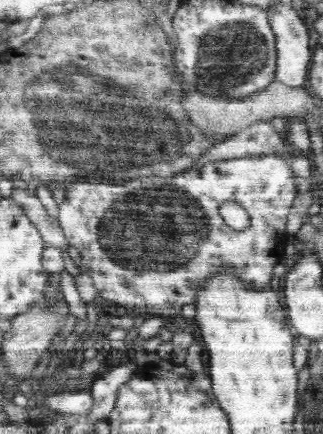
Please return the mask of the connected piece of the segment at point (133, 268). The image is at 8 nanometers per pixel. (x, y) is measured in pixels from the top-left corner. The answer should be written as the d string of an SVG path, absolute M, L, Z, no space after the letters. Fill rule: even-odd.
M268 154L259 156L246 156L243 158L234 158L230 160L216 160L216 162L208 162L204 166L200 166L200 170L186 170L180 174L171 177L152 177L128 179L120 183L112 183L109 181L86 180L73 181L70 185L65 186L65 198L59 204L59 221L68 244L70 246L69 255L76 265L86 264L89 266L89 275L92 277L93 283L99 293L99 297L109 302L127 306L130 308L140 308L148 315L176 316L180 313L184 304L195 304L198 292L202 290L204 283L218 273L234 273L238 275L246 285L254 284L260 290L270 283L276 282L272 276L272 270L280 263L280 259L284 257L283 248L287 242L287 216L290 214L290 208L294 204L297 191L294 185L294 171L290 168L288 161L280 154ZM234 201L242 205L246 212L250 215L250 226L244 232L237 232L225 224L219 208L224 202Z

